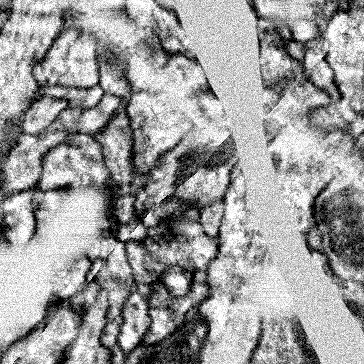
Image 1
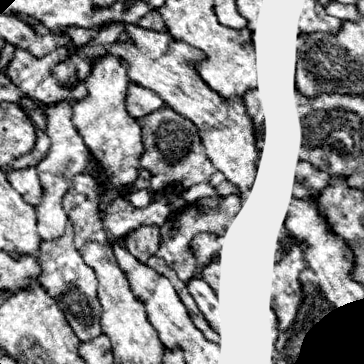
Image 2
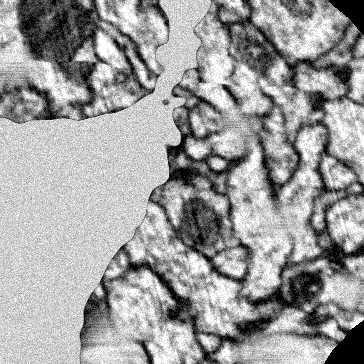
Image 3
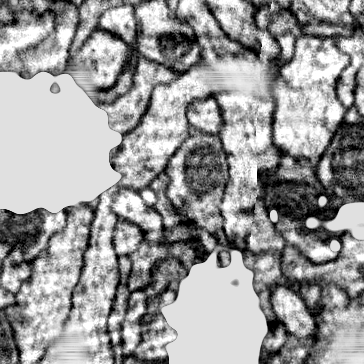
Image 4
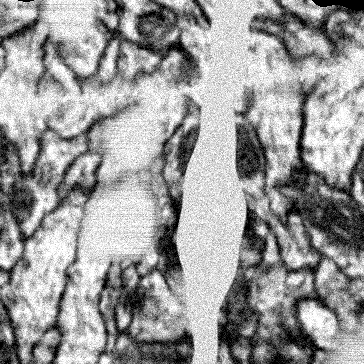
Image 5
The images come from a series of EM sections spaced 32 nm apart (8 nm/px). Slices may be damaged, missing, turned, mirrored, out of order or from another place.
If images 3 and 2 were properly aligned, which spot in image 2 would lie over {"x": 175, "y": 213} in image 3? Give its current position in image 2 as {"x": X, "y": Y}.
{"x": 197, "y": 153}

